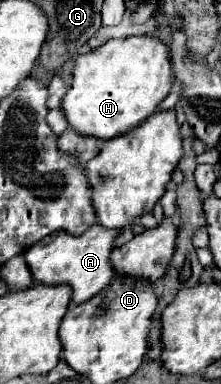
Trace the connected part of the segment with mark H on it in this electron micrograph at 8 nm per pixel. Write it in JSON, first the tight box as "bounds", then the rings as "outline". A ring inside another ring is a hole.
{"bounds":[61,35,173,139],"outline":[[[151,35],[111,39],[105,45],[77,57],[73,81],[63,97],[61,109],[77,133],[111,139],[127,133],[153,115],[159,103],[171,93],[171,87],[173,73],[169,47],[161,39]]]}

